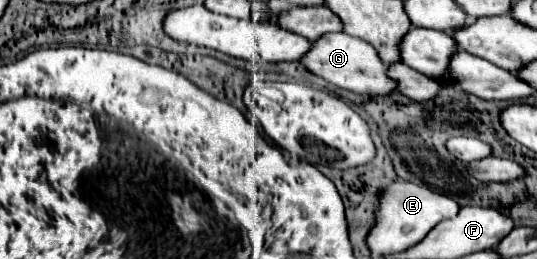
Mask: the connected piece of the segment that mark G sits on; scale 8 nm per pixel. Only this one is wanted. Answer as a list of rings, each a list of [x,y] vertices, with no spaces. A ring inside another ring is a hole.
[[[332,33],[332,35],[322,35],[318,41],[314,41],[312,49],[302,57],[300,61],[308,71],[314,75],[360,95],[384,95],[384,85],[390,85],[390,77],[386,75],[386,65],[378,59],[378,53],[370,43],[350,37],[346,33]]]

